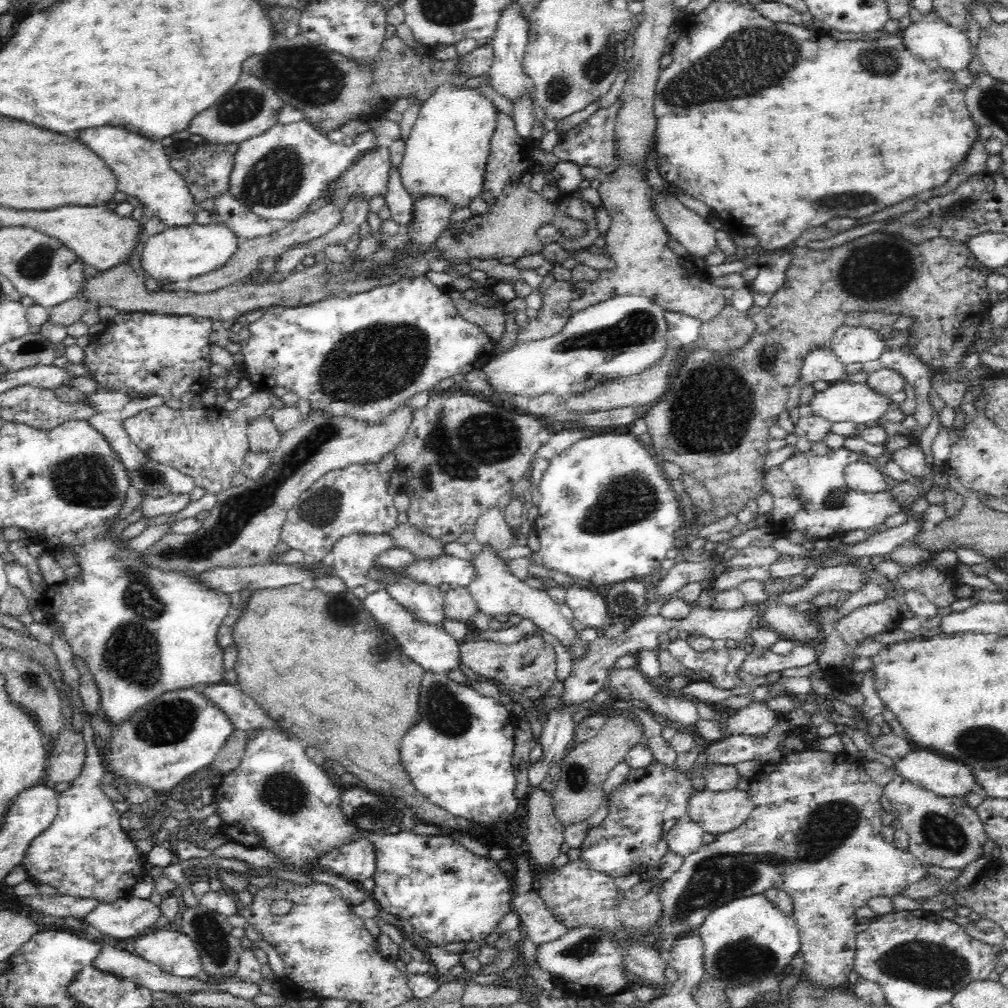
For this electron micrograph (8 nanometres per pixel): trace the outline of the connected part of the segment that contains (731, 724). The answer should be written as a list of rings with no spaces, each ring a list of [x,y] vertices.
[[[754,702],[748,708],[742,708],[738,714],[734,714],[728,720],[728,732],[730,734],[762,734],[770,726],[776,724],[778,712],[770,710],[766,702]]]

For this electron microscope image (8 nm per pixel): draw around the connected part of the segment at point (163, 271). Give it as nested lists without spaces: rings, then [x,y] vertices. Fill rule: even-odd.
[[[212,222],[208,226],[190,224],[186,228],[166,228],[164,232],[148,238],[142,252],[142,268],[164,286],[176,284],[180,280],[190,280],[194,276],[224,268],[234,258],[234,254],[238,254],[240,246],[242,242],[238,234],[218,222]]]

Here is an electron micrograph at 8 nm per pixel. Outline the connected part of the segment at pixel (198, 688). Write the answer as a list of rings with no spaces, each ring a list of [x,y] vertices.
[[[194,684],[190,686],[190,690],[198,692],[204,700],[208,700],[208,704],[220,710],[226,718],[230,718],[236,730],[248,732],[250,728],[258,726],[278,726],[264,714],[264,710],[256,706],[256,702],[238,684]]]

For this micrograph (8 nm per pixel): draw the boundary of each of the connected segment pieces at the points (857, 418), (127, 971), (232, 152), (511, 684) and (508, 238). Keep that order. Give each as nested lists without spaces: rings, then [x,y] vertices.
[[[846,380],[830,384],[824,392],[816,392],[808,410],[830,422],[866,424],[884,418],[890,410],[890,402],[890,394],[874,390],[868,382],[852,384]]]
[[[104,946],[100,956],[96,956],[88,966],[96,968],[104,974],[116,976],[124,982],[134,982],[136,986],[140,986],[144,990],[152,990],[152,992],[208,990],[206,984],[164,974],[158,966],[154,966],[154,964],[150,964],[150,962],[146,962],[126,950],[120,950],[116,946]]]
[[[176,140],[172,146],[164,148],[164,152],[168,154],[170,166],[186,178],[198,204],[200,200],[212,198],[218,192],[230,188],[230,174],[236,164],[238,150],[240,150],[240,144],[222,144],[222,142],[210,142],[210,140],[204,140],[202,144],[190,144],[188,140],[184,142]]]
[[[528,634],[514,644],[502,644],[488,638],[468,638],[462,644],[462,660],[466,666],[476,670],[480,676],[496,678],[508,690],[528,696],[530,700],[544,698],[550,688],[558,682],[556,678],[556,652],[554,646],[544,642],[540,634]]]
[[[520,184],[520,186],[514,186],[510,188],[510,194],[516,202],[496,202],[494,208],[490,208],[488,214],[482,214],[482,216],[472,216],[470,220],[466,220],[464,224],[458,224],[458,226],[452,226],[448,230],[444,230],[440,234],[440,238],[436,240],[436,250],[440,254],[446,254],[442,258],[446,258],[448,262],[460,262],[460,260],[474,260],[474,258],[480,258],[480,260],[502,260],[502,258],[522,258],[522,256],[532,256],[532,254],[542,254],[544,252],[544,246],[542,242],[536,238],[536,230],[540,226],[546,226],[554,220],[556,212],[560,212],[560,206],[558,206],[558,200],[556,202],[548,202],[544,200],[542,192],[534,192],[530,188],[530,184]]]

